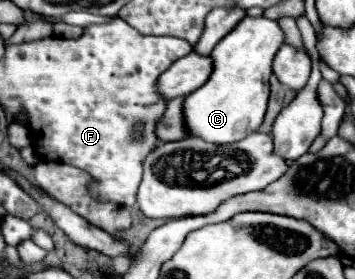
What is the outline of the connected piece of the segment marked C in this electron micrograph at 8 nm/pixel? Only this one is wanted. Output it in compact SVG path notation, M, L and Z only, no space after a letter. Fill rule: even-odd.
M244 17L210 53L212 59L212 75L210 79L196 89L194 93L190 93L184 99L184 125L186 131L192 137L200 137L208 143L214 145L226 145L226 143L236 143L242 141L244 137L248 137L250 133L258 131L266 113L266 103L268 103L268 95L270 95L270 73L272 73L272 59L276 55L276 51L280 49L280 45L284 43L284 35L280 31L280 27L276 25L276 21L266 19L266 17Z

